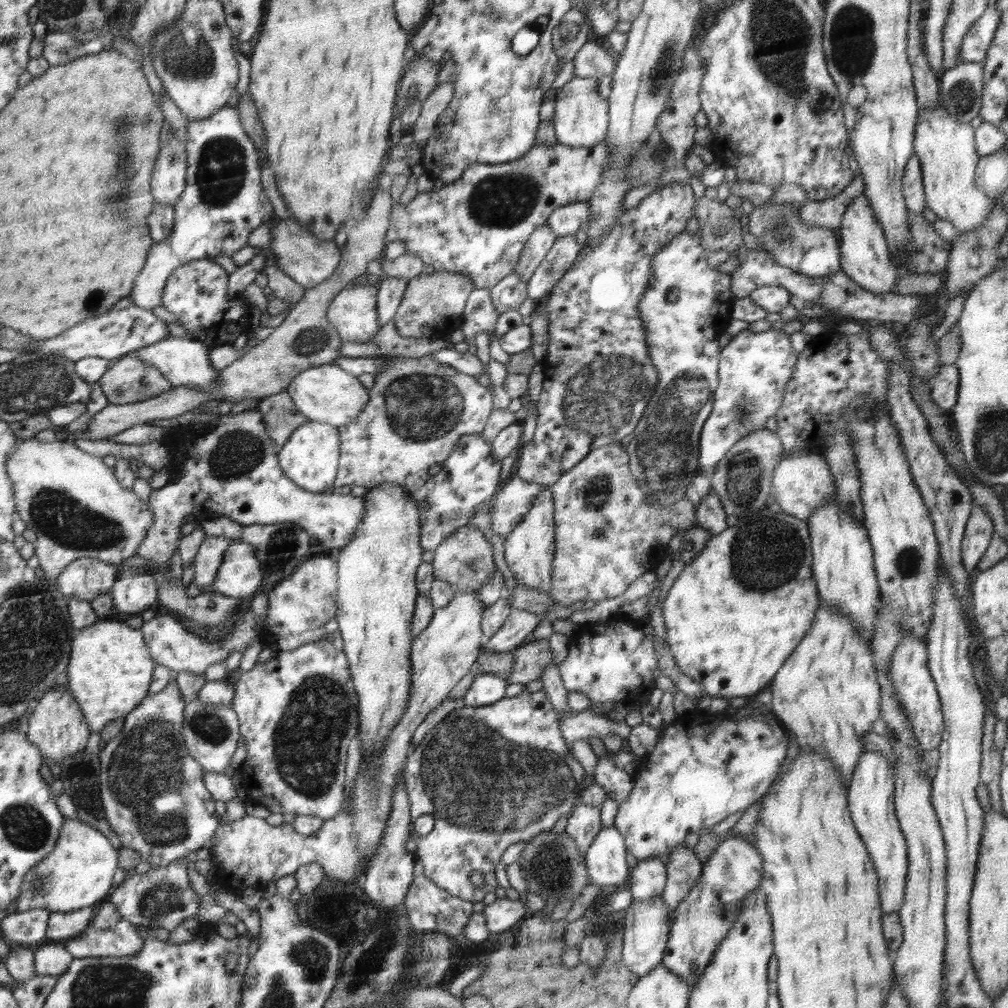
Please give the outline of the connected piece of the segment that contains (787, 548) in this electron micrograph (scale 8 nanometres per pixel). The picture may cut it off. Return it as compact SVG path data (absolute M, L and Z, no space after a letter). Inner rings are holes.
M768 506L756 512L750 512L738 517L738 523L732 528L727 528L720 534L711 535L706 548L702 550L690 564L685 565L684 569L674 581L664 603L662 604L662 617L664 618L667 629L667 649L671 652L674 662L678 668L688 676L691 676L705 690L705 694L710 697L720 697L725 699L748 696L769 689L770 684L776 673L782 668L786 658L798 647L800 641L807 635L807 632L814 623L816 608L819 604L817 595L817 585L812 572L813 554L811 551L811 537L807 521L800 520L795 516L782 512L773 512Z

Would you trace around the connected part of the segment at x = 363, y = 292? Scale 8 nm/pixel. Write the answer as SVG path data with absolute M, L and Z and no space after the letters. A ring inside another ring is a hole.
M377 283L346 286L331 300L326 318L334 326L340 340L364 344L379 331L376 312Z

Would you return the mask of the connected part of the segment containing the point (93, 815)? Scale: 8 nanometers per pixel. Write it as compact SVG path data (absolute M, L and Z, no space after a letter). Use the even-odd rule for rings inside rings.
M94 732L89 740L88 746L86 746L84 751L77 752L76 756L70 755L66 757L62 762L60 762L60 780L63 784L64 793L67 794L76 806L76 813L78 814L78 819L84 824L93 826L100 832L104 833L106 837L113 843L114 848L121 848L123 844L121 843L120 837L116 834L112 828L110 828L110 823L106 820L103 806L101 803L101 792L99 786L98 774L100 772L99 768L99 754L98 744L100 744L101 735L98 732Z

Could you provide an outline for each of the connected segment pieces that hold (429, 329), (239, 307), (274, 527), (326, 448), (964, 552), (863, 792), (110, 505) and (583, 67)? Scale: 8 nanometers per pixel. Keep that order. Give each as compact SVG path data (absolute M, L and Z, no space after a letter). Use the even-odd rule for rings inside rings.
M435 271L411 278L393 316L395 329L400 336L415 339L441 336L448 331L458 332L466 301L474 287L469 276L457 272Z
M204 258L185 262L169 275L165 284L161 305L180 318L182 326L189 332L188 337L192 336L192 339L209 349L232 345L238 336L242 336L242 332L246 331L247 336L250 333L250 330L247 330L250 322L247 308L253 304L242 294L235 298L226 296L228 280L230 272L226 272L226 268L214 260Z
M281 522L274 524L251 524L244 526L240 531L238 540L251 544L256 558L260 561L260 570L262 571L262 592L268 594L272 589L277 588L281 580L288 579L294 571L302 564L302 556L308 554L308 534L306 529L302 534L288 534L286 524Z
M309 421L305 425L299 426L288 442L279 447L277 459L280 461L282 472L289 476L303 489L310 492L321 493L328 490L334 482L336 470L339 470L338 464L338 446L341 446L341 440L338 440L339 430L328 423Z
M973 503L971 515L967 520L965 533L961 540L961 559L966 572L972 572L978 566L994 534L996 533L988 513Z
M864 751L847 787L847 801L852 824L866 845L878 877L878 894L883 914L898 912L903 905L907 879L907 842L895 813L895 778L886 757L876 751Z
M35 437L24 440L20 439L18 440L17 448L11 452L9 460L7 460L7 471L14 484L16 515L27 524L28 529L32 529L36 532L35 554L38 557L39 567L43 570L46 579L58 578L58 575L74 560L81 559L82 557L91 554L94 554L94 556L98 560L102 560L102 562L108 564L121 564L127 558L132 558L132 556L137 554L137 551L143 544L143 540L145 540L145 536L147 536L147 532L150 531L151 526L153 526L153 523L155 522L148 501L144 502L143 500L140 500L140 497L132 489L127 489L119 483L117 477L114 476L113 469L102 461L102 454L88 454L87 452L80 450L74 442L56 440L42 443L42 441L38 441Z
M590 39L580 47L574 60L574 76L602 78L613 76L616 68L616 56L605 43Z

